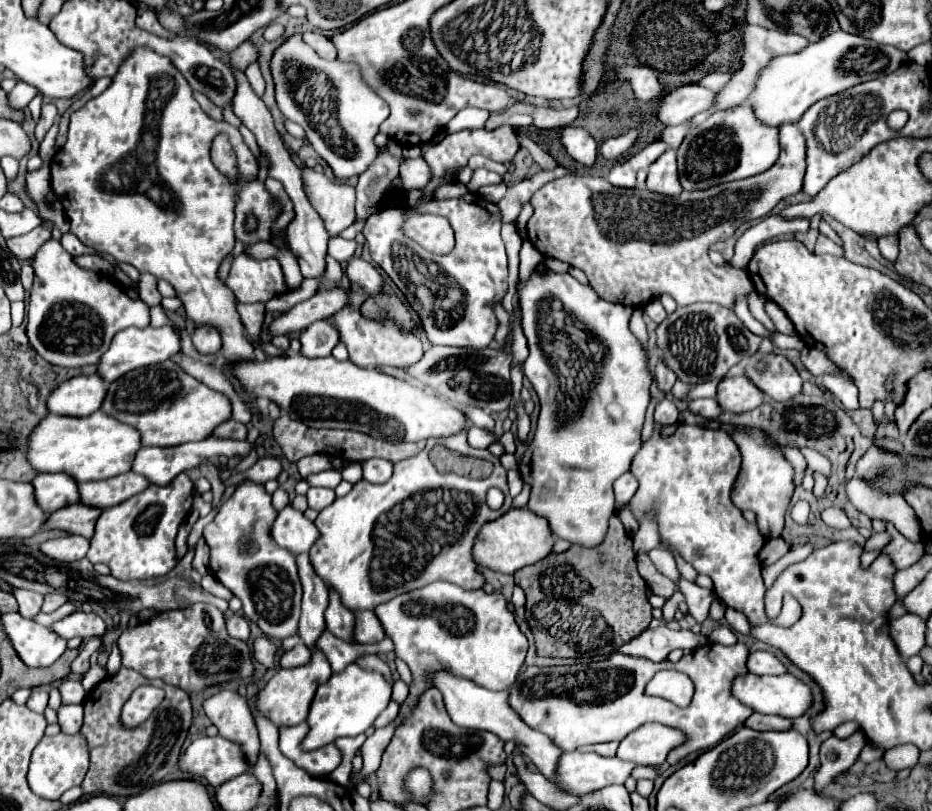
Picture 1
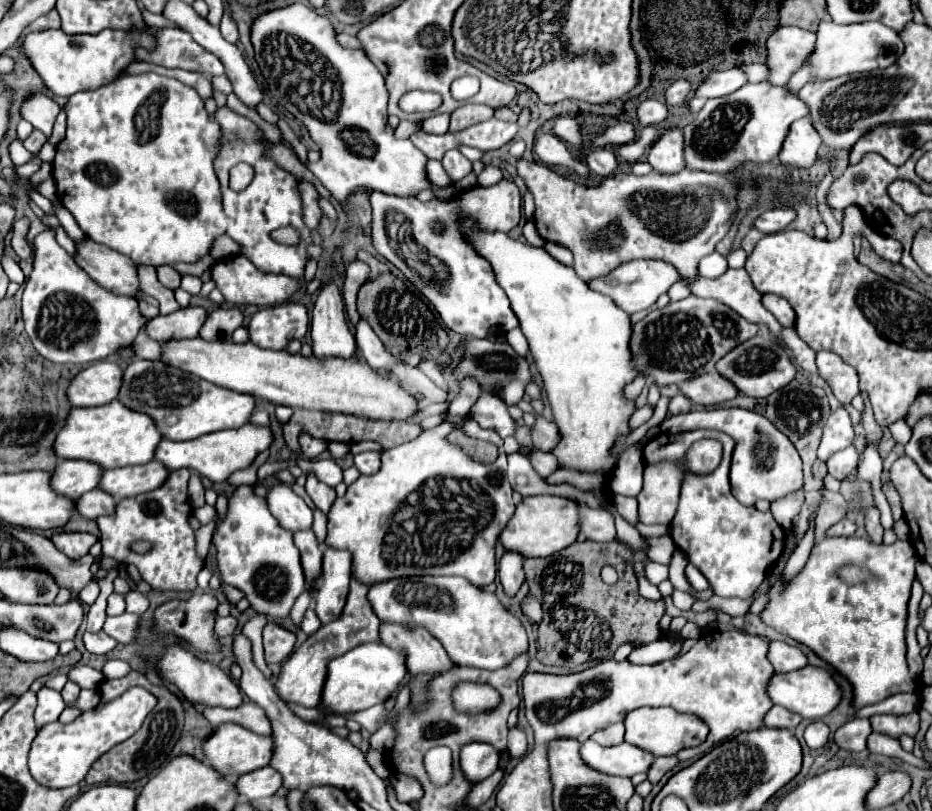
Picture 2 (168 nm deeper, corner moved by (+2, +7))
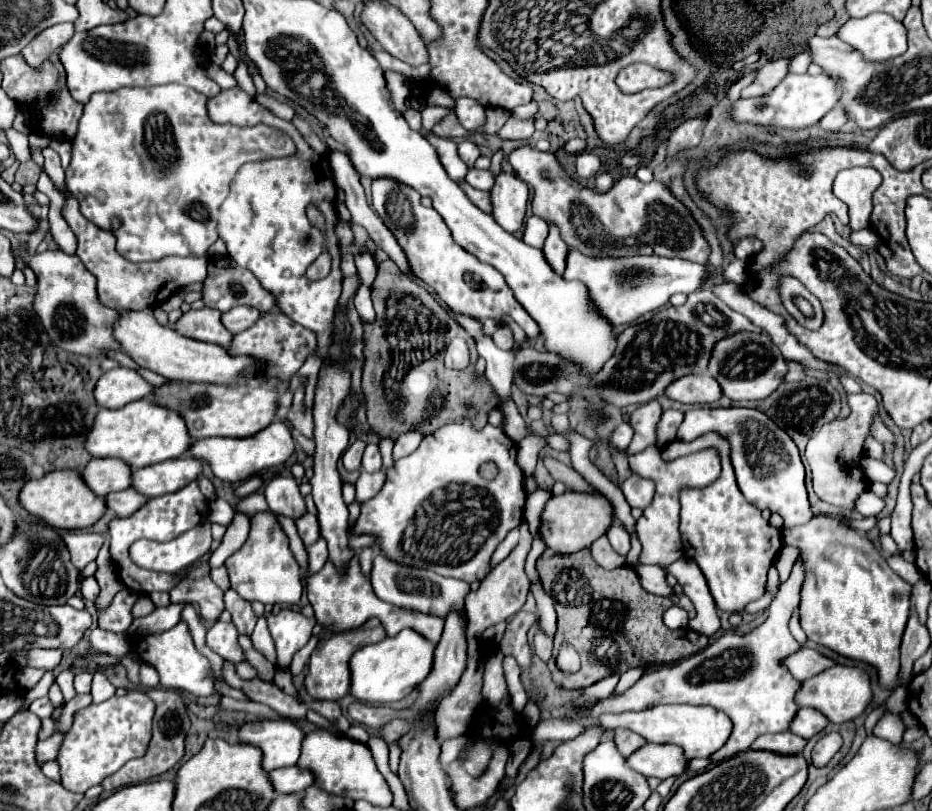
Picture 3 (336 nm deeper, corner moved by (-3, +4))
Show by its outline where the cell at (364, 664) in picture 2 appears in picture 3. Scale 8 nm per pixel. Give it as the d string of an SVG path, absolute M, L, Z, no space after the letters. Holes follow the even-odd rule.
M403 629L395 637L359 649L351 657L351 695L363 703L381 705L407 697L431 673L435 643L425 639L415 629Z

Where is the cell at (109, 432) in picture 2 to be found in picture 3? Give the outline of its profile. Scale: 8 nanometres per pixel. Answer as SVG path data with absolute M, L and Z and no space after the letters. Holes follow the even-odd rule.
M139 399L121 409L101 409L95 417L95 429L87 437L87 451L93 457L119 457L133 469L155 465L167 459L181 457L191 447L191 435L185 419L157 401Z

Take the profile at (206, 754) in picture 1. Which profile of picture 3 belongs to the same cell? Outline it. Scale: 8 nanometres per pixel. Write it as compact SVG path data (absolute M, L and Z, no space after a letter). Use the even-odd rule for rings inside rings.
M265 719L247 723L239 729L241 743L253 743L261 747L263 767L267 771L295 765L301 755L303 739L305 733L291 719Z

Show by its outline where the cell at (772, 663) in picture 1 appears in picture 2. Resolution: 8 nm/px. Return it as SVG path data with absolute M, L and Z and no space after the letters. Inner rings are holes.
M770 642L768 660L776 672L790 672L806 666L806 656L796 648L788 646L786 642Z

